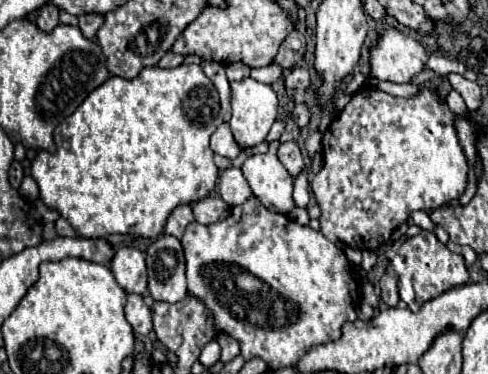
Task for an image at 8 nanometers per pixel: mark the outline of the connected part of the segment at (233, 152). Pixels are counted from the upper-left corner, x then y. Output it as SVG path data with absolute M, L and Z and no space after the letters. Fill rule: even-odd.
M220 124L220 126L216 128L216 132L214 132L212 138L210 138L210 146L212 146L215 154L230 159L235 159L241 151L234 138L230 136L228 124Z

